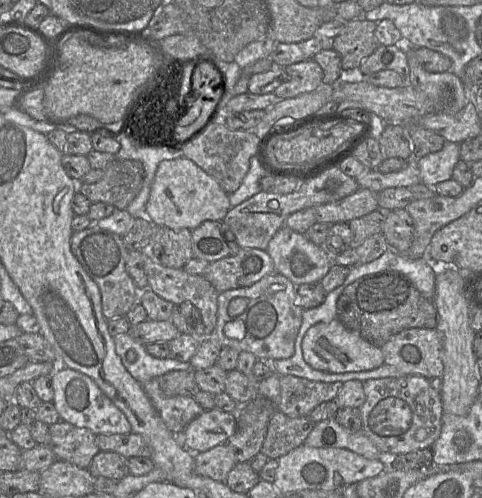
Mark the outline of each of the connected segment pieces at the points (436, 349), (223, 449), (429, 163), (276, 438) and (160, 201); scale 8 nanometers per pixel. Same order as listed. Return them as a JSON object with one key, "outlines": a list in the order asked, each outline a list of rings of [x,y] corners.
{"outlines":[[[[411,328],[393,336],[382,347],[384,363],[399,369],[404,375],[420,375],[430,381],[440,381],[444,372],[442,339],[436,329]]],[[[220,444],[206,452],[194,453],[195,471],[215,481],[225,482],[236,464],[234,450],[228,444]]],[[[446,141],[441,150],[418,159],[421,183],[434,188],[438,183],[452,179],[459,161],[459,144]]],[[[276,410],[268,424],[261,453],[269,459],[278,459],[303,445],[314,426],[309,416],[290,417]]],[[[178,157],[159,163],[151,184],[144,215],[156,226],[173,230],[193,230],[204,221],[222,221],[230,208],[229,194],[213,177],[190,159]]]]}

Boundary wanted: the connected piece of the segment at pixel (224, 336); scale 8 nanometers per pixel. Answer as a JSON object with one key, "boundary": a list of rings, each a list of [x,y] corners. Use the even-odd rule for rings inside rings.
{"boundary":[[[274,271],[249,287],[220,292],[217,305],[217,322],[213,337],[221,347],[231,347],[238,352],[251,352],[258,360],[263,361],[287,359],[294,354],[304,309],[299,305],[296,286],[282,274]],[[236,297],[248,299],[248,305],[241,315],[232,317],[227,308],[230,301]]]}

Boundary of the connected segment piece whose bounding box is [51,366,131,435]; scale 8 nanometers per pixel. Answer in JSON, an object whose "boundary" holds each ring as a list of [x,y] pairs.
{"boundary":[[[58,366],[51,378],[54,390],[53,404],[60,420],[76,427],[87,428],[95,435],[131,433],[126,416],[102,393],[89,376],[71,368]]]}

